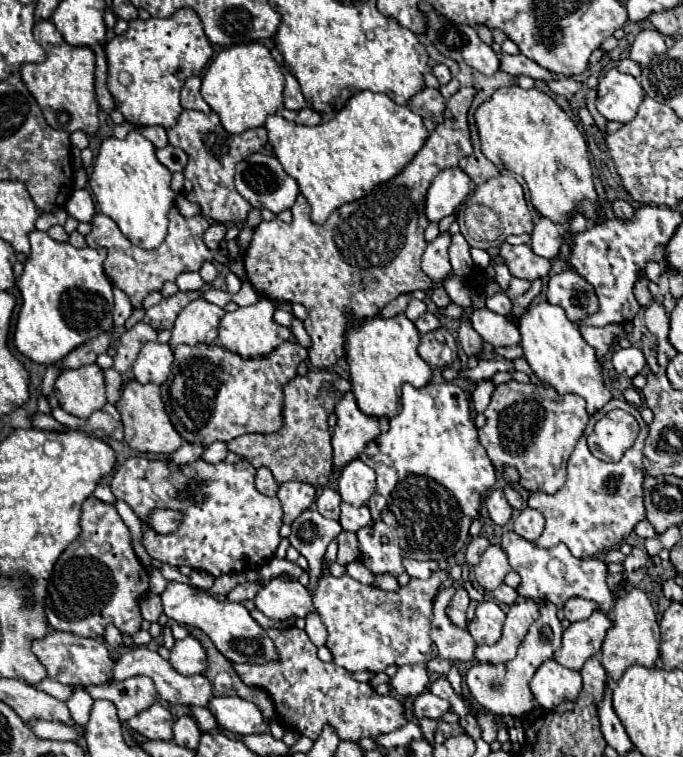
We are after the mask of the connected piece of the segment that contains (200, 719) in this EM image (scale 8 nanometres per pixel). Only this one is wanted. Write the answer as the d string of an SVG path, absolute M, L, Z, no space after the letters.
M191 706L191 712L202 732L208 732L218 727L215 717L208 709Z

